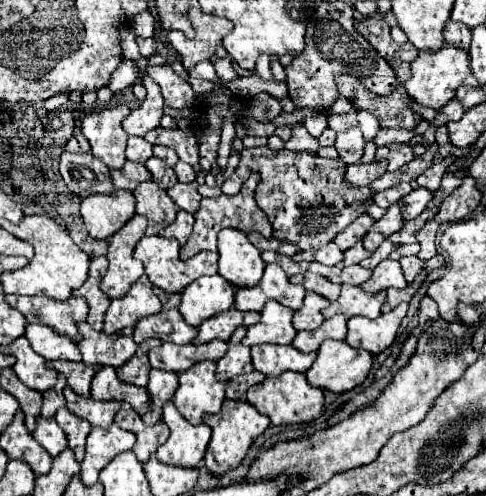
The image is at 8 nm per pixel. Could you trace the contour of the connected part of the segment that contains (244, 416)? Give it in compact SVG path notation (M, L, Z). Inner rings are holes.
M225 399L221 413L217 415L205 415L203 423L207 423L213 431L211 441L207 445L205 451L205 467L213 473L213 475L223 475L227 473L231 467L237 467L241 463L241 459L245 457L249 445L253 443L255 437L259 437L267 425L269 425L269 417L261 415L253 405L249 405L247 401L233 401L233 399Z

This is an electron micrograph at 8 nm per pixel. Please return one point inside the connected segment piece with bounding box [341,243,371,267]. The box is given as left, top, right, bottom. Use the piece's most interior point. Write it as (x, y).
(357, 253)

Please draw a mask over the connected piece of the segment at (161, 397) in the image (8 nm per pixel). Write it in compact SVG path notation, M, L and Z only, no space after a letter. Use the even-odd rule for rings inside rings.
M157 369L149 371L147 391L151 399L149 399L149 411L143 415L143 421L147 425L155 425L161 419L161 407L165 401L173 397L175 389L177 389L177 373L157 371Z

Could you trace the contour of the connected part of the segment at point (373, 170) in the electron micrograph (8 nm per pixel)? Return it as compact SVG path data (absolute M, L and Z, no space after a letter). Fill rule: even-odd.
M373 161L373 163L355 163L349 165L345 171L345 179L351 185L369 185L371 181L375 181L377 177L381 177L387 171L387 161Z

